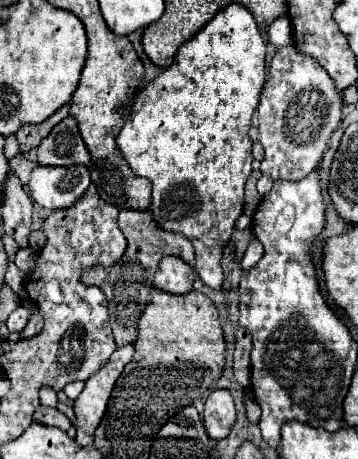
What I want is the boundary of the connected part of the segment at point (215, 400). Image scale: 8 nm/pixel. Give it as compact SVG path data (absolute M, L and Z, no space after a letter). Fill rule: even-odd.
M216 389L208 395L204 405L204 427L212 441L228 437L236 421L236 409L230 393L226 389Z

